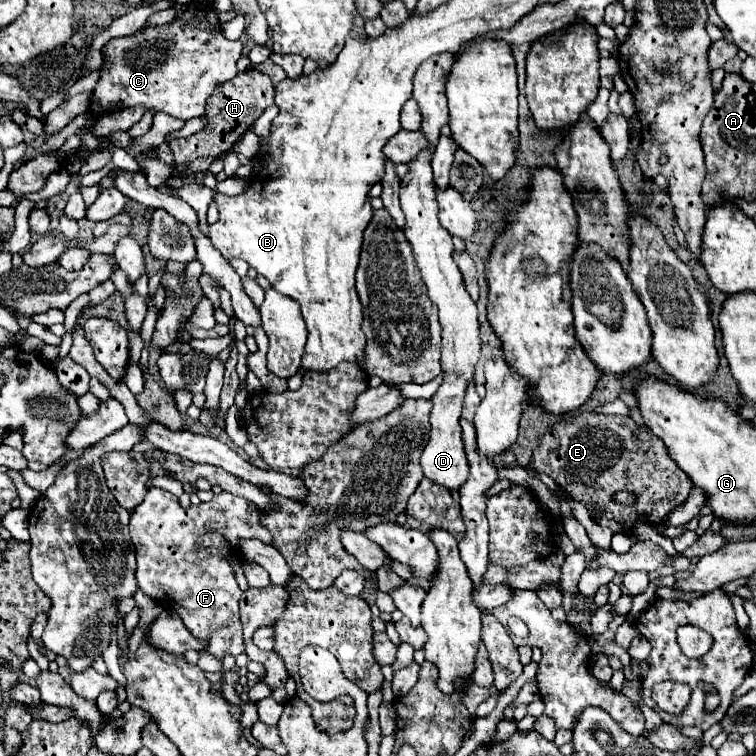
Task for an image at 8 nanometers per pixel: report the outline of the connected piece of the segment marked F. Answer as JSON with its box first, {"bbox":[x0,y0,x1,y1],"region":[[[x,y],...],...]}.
{"bbox":[130,487,272,659],"region":[[[152,487],[144,497],[144,501],[130,513],[130,537],[136,547],[136,561],[138,561],[136,579],[140,589],[154,601],[158,603],[162,601],[166,609],[180,615],[180,619],[186,623],[186,629],[196,639],[206,641],[206,651],[216,659],[224,659],[226,655],[238,657],[240,653],[244,653],[242,625],[238,619],[238,601],[242,597],[242,589],[234,579],[226,555],[228,553],[236,555],[234,547],[238,547],[240,539],[258,537],[268,545],[272,543],[272,535],[258,523],[258,515],[260,515],[258,507],[226,491],[222,491],[208,503],[184,509],[178,497],[158,487]]]}

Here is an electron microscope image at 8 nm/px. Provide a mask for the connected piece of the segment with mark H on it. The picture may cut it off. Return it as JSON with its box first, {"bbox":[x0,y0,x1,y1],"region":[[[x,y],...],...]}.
{"bbox":[170,69,274,163],"region":[[[258,69],[240,71],[234,79],[218,85],[214,89],[214,93],[210,95],[210,99],[206,103],[206,117],[208,117],[206,131],[200,131],[192,137],[176,139],[170,143],[174,161],[188,163],[188,161],[208,157],[208,155],[212,159],[218,159],[220,155],[224,155],[226,151],[230,151],[234,147],[234,143],[246,133],[246,129],[250,129],[254,125],[254,121],[264,113],[264,109],[272,103],[274,103],[274,87],[272,87],[270,77]]]}

